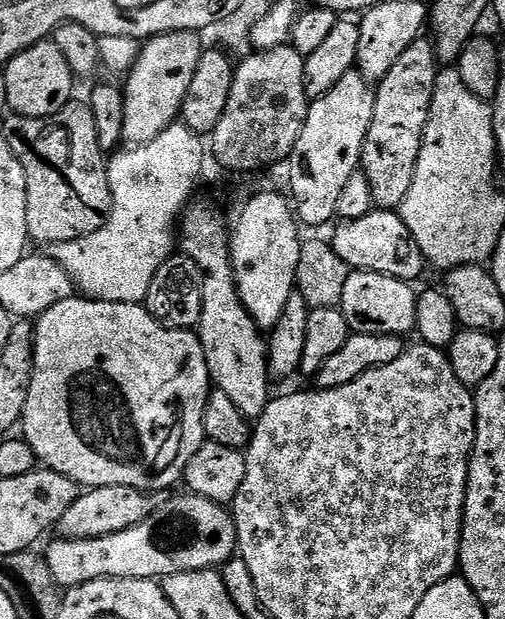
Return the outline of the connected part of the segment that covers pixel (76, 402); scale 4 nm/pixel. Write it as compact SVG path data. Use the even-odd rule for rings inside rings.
M74 295L70 299L66 299L62 303L54 303L54 307L50 307L44 313L41 313L35 322L36 327L36 346L34 347L34 363L32 364L32 382L28 388L28 398L26 399L26 407L24 408L24 416L22 418L23 440L34 451L37 462L43 468L53 469L62 475L66 475L71 481L76 482L81 487L88 489L97 489L98 487L134 487L135 489L143 489L145 491L157 491L156 489L168 489L175 481L179 482L183 478L186 471L186 463L190 463L190 459L194 459L194 455L200 448L204 446L206 440L204 436L204 416L206 415L206 403L210 392L210 378L208 375L208 364L206 363L206 355L204 348L200 342L199 336L191 329L168 329L162 323L148 314L147 308L143 304L127 305L126 303L118 303L117 301L93 301L83 295Z

